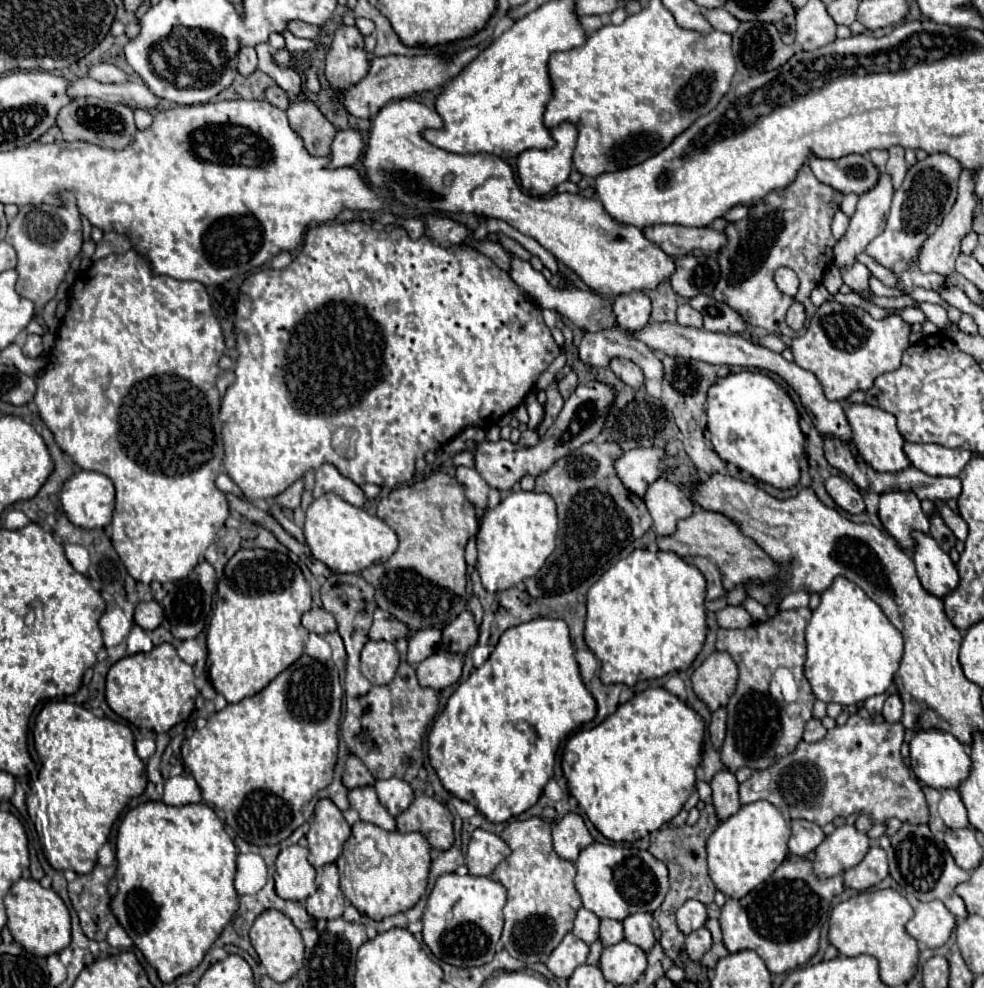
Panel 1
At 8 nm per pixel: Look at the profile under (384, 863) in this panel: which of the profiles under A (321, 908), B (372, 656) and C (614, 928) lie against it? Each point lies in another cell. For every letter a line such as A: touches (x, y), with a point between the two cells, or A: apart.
A: touches (339, 884)
B: apart
C: apart

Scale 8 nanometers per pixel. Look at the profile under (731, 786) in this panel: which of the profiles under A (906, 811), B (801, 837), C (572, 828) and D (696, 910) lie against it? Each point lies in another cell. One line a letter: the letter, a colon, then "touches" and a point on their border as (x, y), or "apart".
A: touches (739, 795)
B: apart
C: apart
D: apart

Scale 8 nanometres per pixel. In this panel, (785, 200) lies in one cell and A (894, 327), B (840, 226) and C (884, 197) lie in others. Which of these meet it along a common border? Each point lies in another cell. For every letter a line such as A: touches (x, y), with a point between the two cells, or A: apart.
A: touches (799, 335)
B: touches (831, 227)
C: touches (831, 251)

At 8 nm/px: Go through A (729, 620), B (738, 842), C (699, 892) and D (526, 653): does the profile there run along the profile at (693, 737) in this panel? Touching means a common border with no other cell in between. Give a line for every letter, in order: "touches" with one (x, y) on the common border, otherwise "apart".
A: apart
B: apart
C: touches (660, 828)
D: touches (573, 733)

